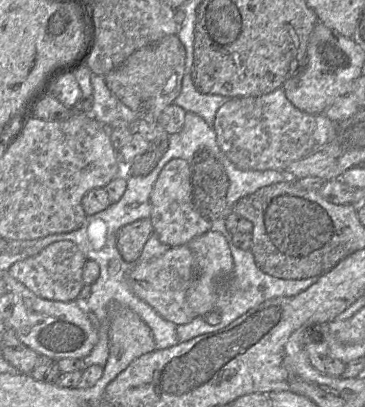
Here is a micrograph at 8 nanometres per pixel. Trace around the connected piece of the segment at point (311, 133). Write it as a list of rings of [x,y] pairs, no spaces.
[[[282,87],[268,94],[232,98],[217,111],[213,128],[217,142],[228,159],[241,170],[286,170],[293,162],[310,156],[335,137],[336,125],[324,113],[308,114],[296,108],[286,97]]]

